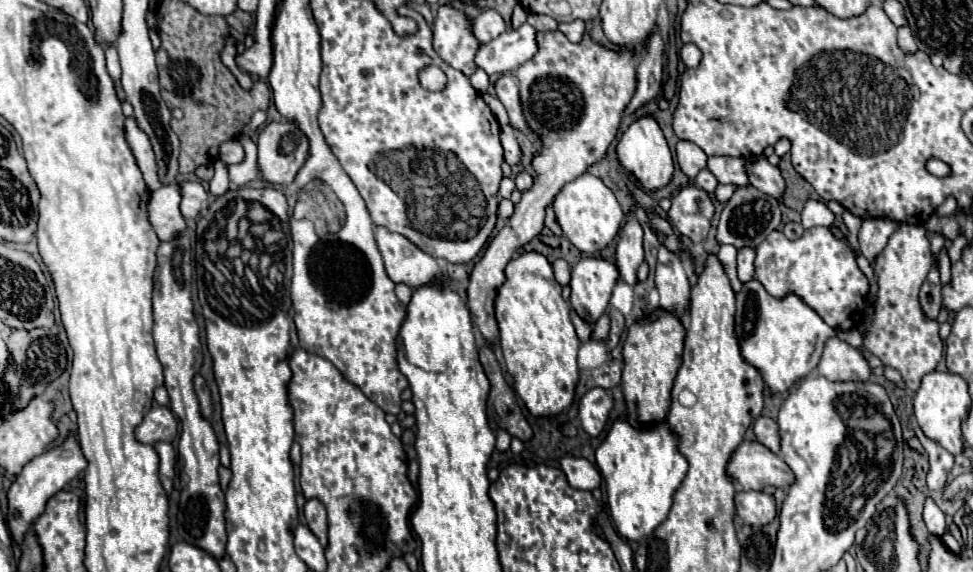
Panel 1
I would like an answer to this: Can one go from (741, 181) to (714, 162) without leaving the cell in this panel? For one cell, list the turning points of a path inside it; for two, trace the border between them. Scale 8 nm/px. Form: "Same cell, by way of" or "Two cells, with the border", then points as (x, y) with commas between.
Same cell, by way of (728, 175)

